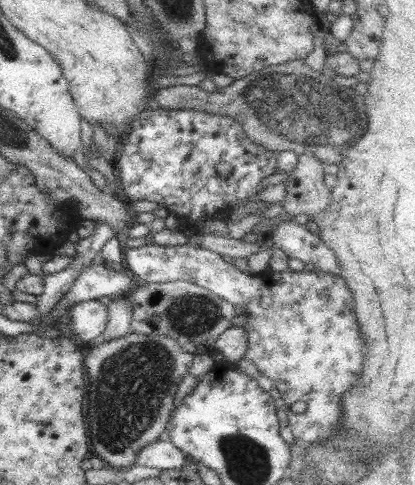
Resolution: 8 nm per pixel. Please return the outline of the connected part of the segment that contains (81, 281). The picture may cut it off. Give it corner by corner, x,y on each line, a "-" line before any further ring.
93,262
91,265
82,267
82,272
75,279
71,290
61,299
57,305
61,311
69,312
76,304
90,300
110,300
114,297
127,296
134,287
140,283
133,275
116,273
105,264

